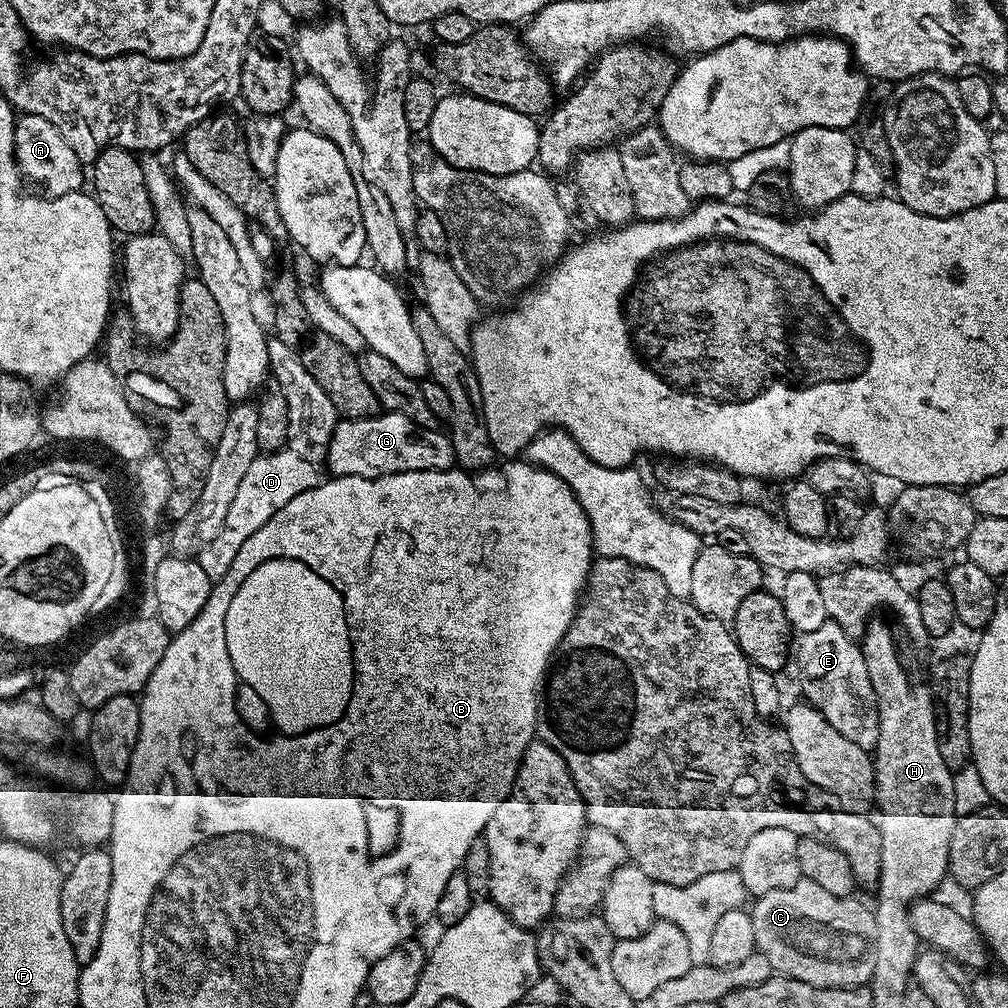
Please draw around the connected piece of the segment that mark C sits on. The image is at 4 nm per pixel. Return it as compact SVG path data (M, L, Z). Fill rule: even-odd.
M801 879L794 886L790 886L786 890L770 890L770 894L755 897L756 905L750 908L752 921L754 922L754 942L756 943L756 951L761 952L766 958L766 962L770 962L773 973L789 976L791 980L798 982L806 982L810 986L818 986L819 988L858 988L867 985L874 974L874 942L876 941L876 918L871 907L868 908L864 904L859 904L856 898L852 896L835 896L827 890L822 890L822 886L814 886L814 882Z

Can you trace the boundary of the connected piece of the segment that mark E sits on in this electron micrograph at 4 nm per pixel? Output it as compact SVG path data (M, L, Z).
M831 622L818 626L818 630L803 633L799 640L800 653L796 660L800 663L800 680L804 683L803 699L819 710L838 734L845 735L858 746L875 749L880 729L878 700L861 645L847 636L842 626Z

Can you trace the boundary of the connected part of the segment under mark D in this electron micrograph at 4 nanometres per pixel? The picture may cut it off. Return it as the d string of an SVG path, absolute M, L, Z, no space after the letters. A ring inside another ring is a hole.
M290 450L258 454L254 462L250 462L250 470L246 470L241 484L238 485L238 494L230 503L230 510L227 511L221 532L207 548L199 552L198 561L210 580L215 582L223 578L226 570L230 570L234 558L238 558L238 550L242 542L246 542L246 538L250 538L254 530L270 522L270 518L274 518L274 514L278 514L278 510L286 506L286 502L298 498L298 494L306 490L314 490L314 486L322 482L320 471L317 465L306 462L306 458Z

